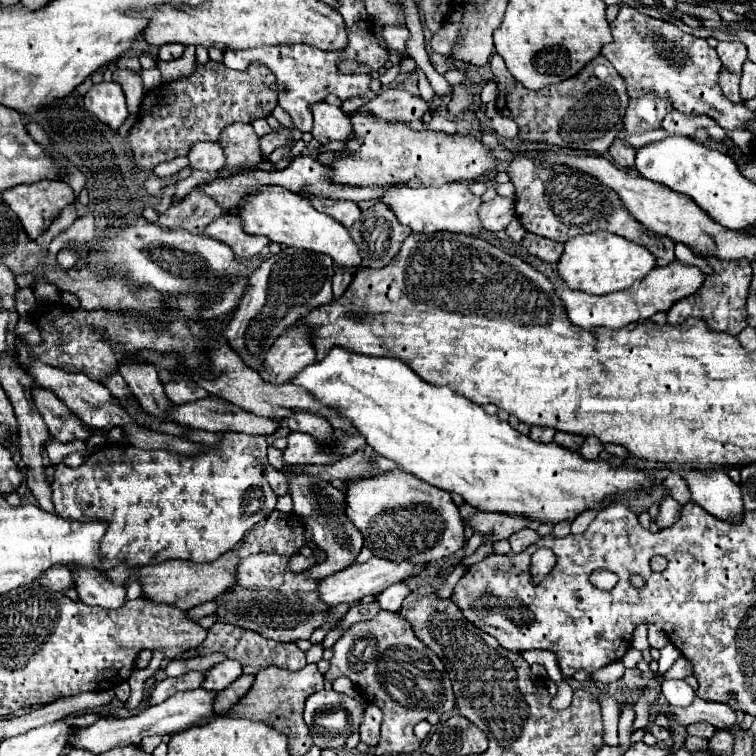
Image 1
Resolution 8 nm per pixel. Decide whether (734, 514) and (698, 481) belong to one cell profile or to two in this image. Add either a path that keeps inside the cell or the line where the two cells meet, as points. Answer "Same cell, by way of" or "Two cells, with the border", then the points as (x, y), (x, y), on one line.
Same cell, by way of (717, 497)

